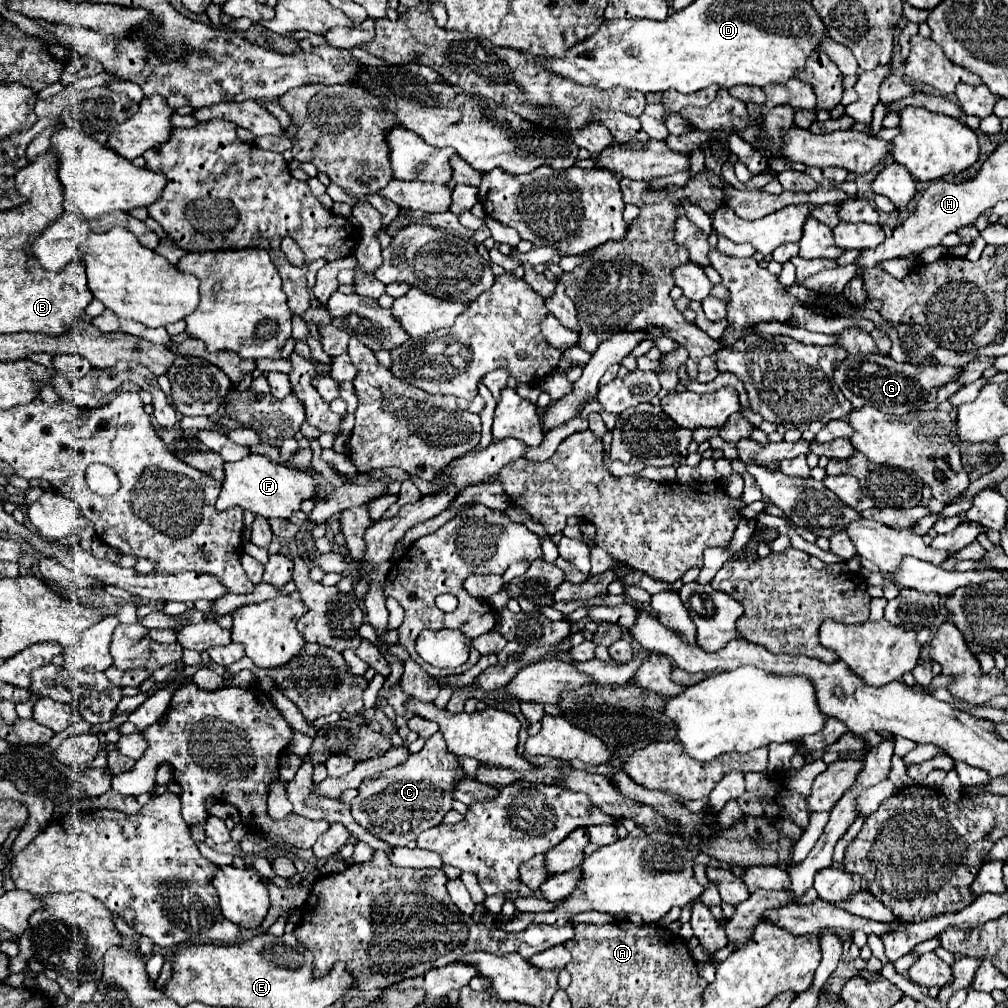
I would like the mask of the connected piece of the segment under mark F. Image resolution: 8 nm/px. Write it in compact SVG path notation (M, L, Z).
M250 454L240 462L224 464L224 482L222 482L220 496L216 500L216 510L222 512L228 508L240 506L264 518L272 518L272 516L290 518L290 514L300 508L302 500L314 498L314 486L316 486L316 480L310 472L274 464L262 454Z

